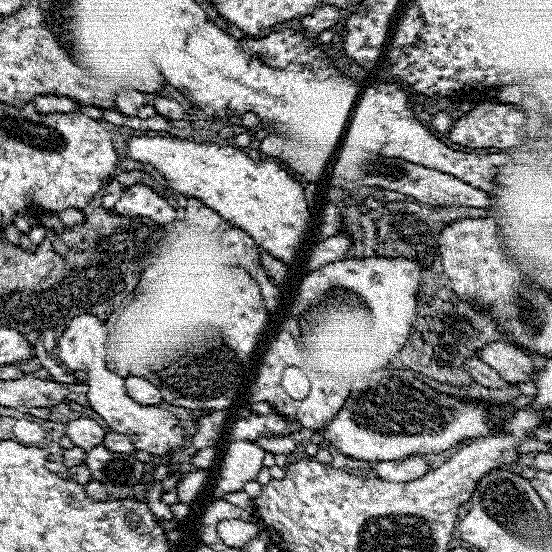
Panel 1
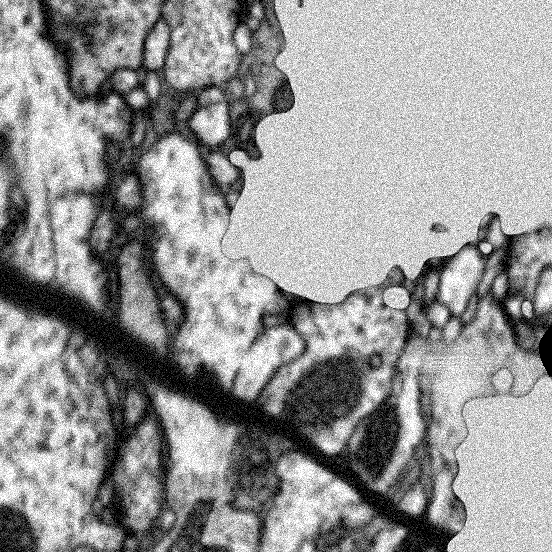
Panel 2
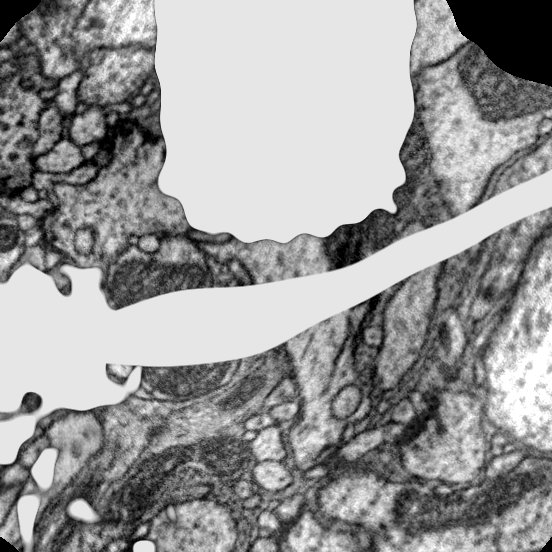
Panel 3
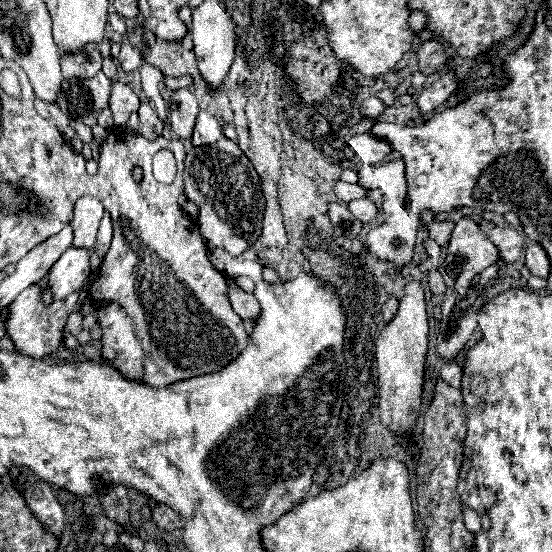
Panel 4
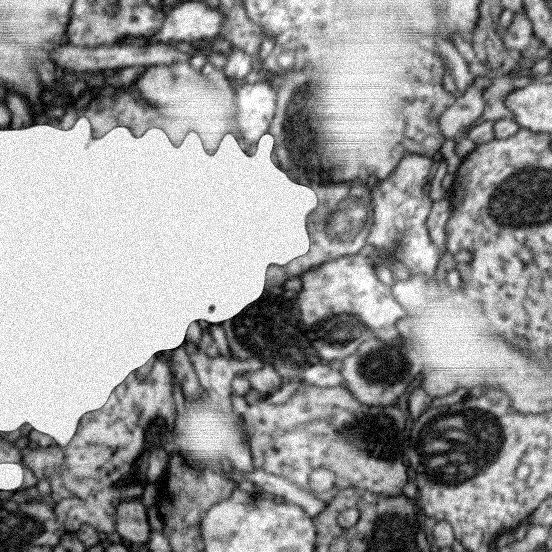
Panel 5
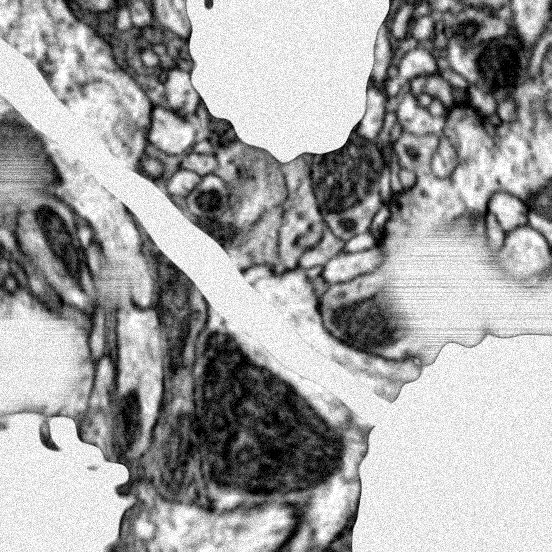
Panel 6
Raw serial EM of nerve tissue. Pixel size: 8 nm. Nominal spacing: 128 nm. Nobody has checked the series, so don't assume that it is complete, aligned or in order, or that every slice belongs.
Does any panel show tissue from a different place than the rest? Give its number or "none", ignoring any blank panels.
5

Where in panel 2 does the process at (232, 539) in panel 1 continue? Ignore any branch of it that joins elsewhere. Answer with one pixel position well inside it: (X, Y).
(513, 306)

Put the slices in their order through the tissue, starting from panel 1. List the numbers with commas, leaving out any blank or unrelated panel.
1, 2, 3, 4, 6

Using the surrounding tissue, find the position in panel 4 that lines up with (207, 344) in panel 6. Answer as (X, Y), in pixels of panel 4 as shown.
(325, 375)

